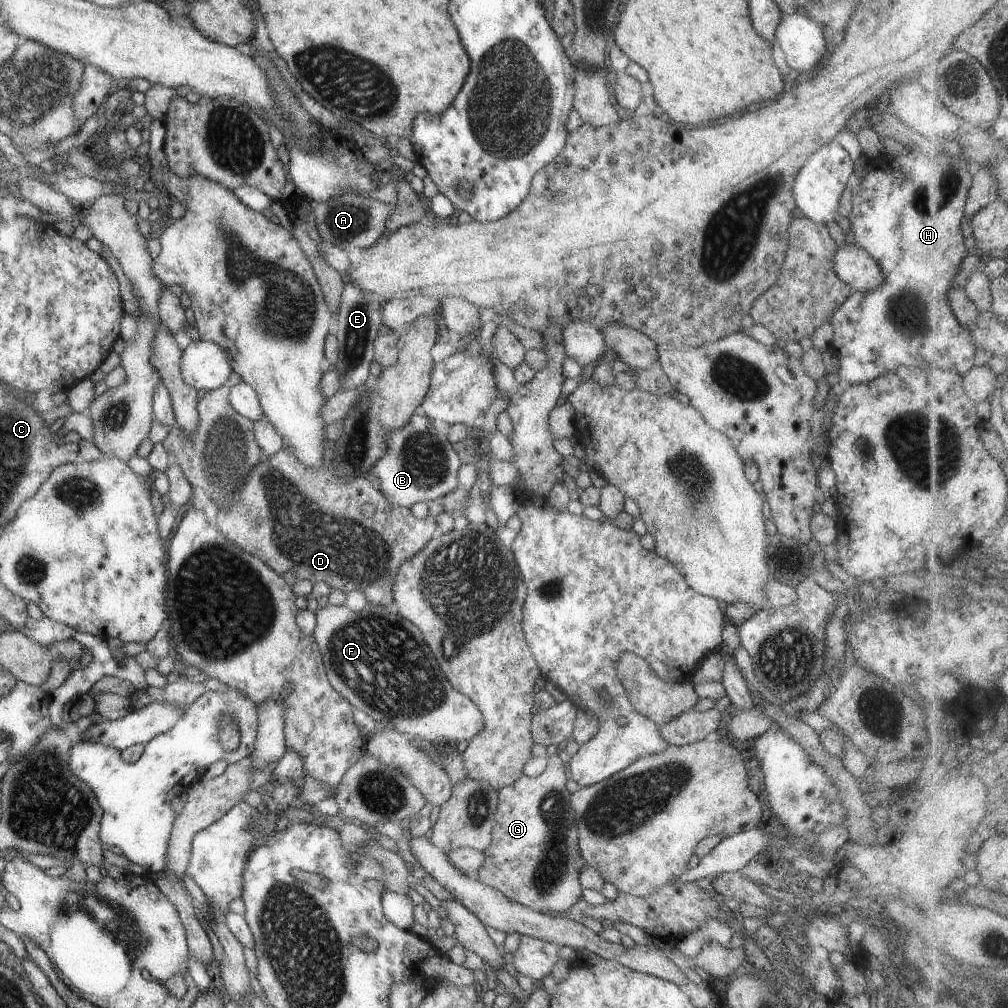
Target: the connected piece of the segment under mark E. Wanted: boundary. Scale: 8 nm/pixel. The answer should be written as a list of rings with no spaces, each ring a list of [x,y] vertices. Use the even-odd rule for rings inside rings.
[[[347,281],[341,291],[332,331],[338,342],[338,355],[333,370],[340,376],[340,388],[352,389],[370,381],[369,364],[373,360],[372,344],[378,330],[383,326],[379,320],[379,298],[372,292],[360,291],[355,283]]]

